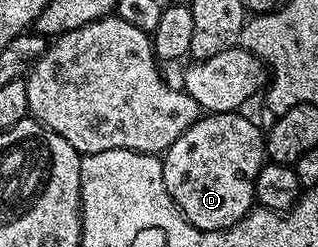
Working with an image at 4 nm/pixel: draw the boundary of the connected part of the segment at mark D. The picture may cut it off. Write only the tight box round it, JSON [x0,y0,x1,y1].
[163,111,267,231]

